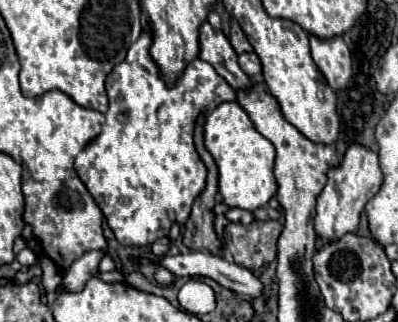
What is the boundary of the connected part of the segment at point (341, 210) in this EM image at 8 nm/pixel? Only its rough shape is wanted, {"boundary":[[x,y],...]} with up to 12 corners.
{"boundary":[[348,147],[318,195],[316,233],[356,233],[382,185],[378,153]]}

